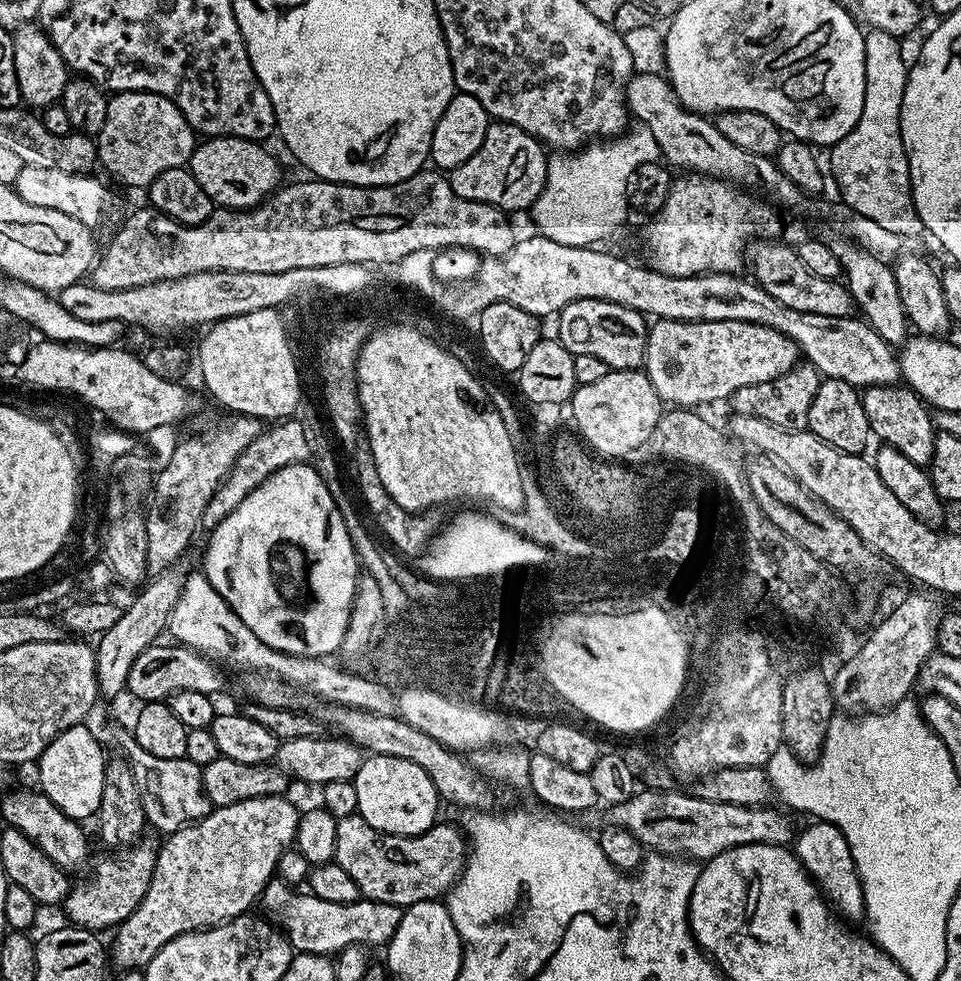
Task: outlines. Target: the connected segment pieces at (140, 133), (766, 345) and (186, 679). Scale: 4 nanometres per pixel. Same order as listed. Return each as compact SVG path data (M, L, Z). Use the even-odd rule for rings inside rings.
M117 92L108 101L105 125L98 135L98 160L108 172L113 172L124 184L132 188L147 189L148 185L171 168L183 168L198 143L197 133L186 122L182 110L172 100L153 92Z
M657 319L648 329L642 370L665 405L692 410L700 406L696 404L727 401L742 386L770 382L795 368L801 356L790 337L770 326L746 321Z
M157 642L149 646L146 650L142 650L142 654L138 654L138 658L134 658L134 666L130 666L130 674L128 675L127 691L133 692L136 696L141 696L141 701L167 701L174 694L178 694L182 690L194 690L198 694L206 694L215 697L216 692L220 692L224 688L224 676L220 673L221 668L214 663L203 652L195 652L192 648L186 648L182 644L175 642Z

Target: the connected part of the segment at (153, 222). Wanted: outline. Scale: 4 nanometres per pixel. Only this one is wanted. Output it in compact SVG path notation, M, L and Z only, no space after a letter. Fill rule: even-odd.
M421 170L405 183L391 186L335 184L332 180L319 178L307 178L301 184L285 183L255 208L237 210L217 207L201 224L179 224L157 208L145 206L125 218L124 229L113 238L105 252L103 249L91 269L90 280L102 290L120 291L163 280L186 278L203 271L274 274L303 267L338 266L339 263L385 266L418 250L435 253L443 248L464 247L479 254L505 254L515 247L518 234L512 229L508 221L511 219L503 208L458 198L447 175L436 170L428 171Z

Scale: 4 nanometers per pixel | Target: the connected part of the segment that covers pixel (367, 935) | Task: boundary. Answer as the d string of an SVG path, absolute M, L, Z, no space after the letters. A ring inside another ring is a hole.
M279 878L269 880L264 893L260 895L258 908L261 908L259 911L287 936L288 943L296 952L309 952L319 956L332 956L346 946L355 944L387 945L394 930L398 930L398 922L402 922L404 913L401 905L363 898L349 904L326 902L326 898L313 896L307 890L294 890L293 885L285 884Z

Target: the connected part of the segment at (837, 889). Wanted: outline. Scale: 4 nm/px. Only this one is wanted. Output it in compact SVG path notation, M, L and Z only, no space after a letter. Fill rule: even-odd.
M812 822L809 828L804 828L801 832L799 829L794 840L794 851L796 857L800 859L800 864L812 877L829 905L841 917L849 916L849 918L844 918L852 921L858 919L859 916L861 919L865 915L864 891L860 885L860 875L856 873L856 863L850 854L850 846L846 838L835 826L823 822Z

